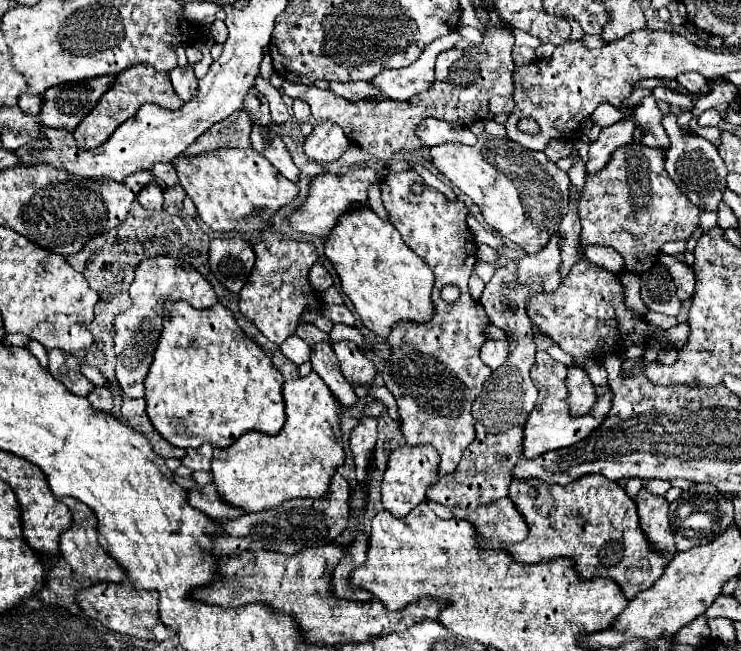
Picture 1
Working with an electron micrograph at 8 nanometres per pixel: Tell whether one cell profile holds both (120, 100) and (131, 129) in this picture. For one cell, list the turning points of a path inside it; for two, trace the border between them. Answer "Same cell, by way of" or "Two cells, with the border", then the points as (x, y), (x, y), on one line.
Two cells, with the border (73, 133), (78, 148), (93, 150), (98, 148), (98, 146), (103, 146), (104, 142), (107, 142), (108, 138), (126, 120), (135, 117)

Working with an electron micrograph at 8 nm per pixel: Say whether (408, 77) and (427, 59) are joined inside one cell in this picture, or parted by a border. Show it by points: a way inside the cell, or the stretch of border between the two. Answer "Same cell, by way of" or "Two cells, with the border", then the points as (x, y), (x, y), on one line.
Same cell, by way of (418, 70)

